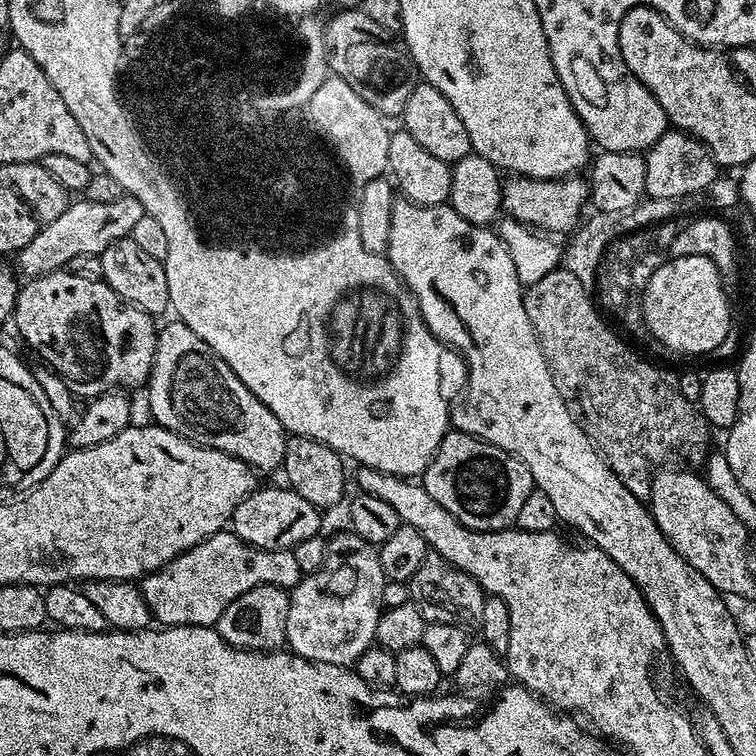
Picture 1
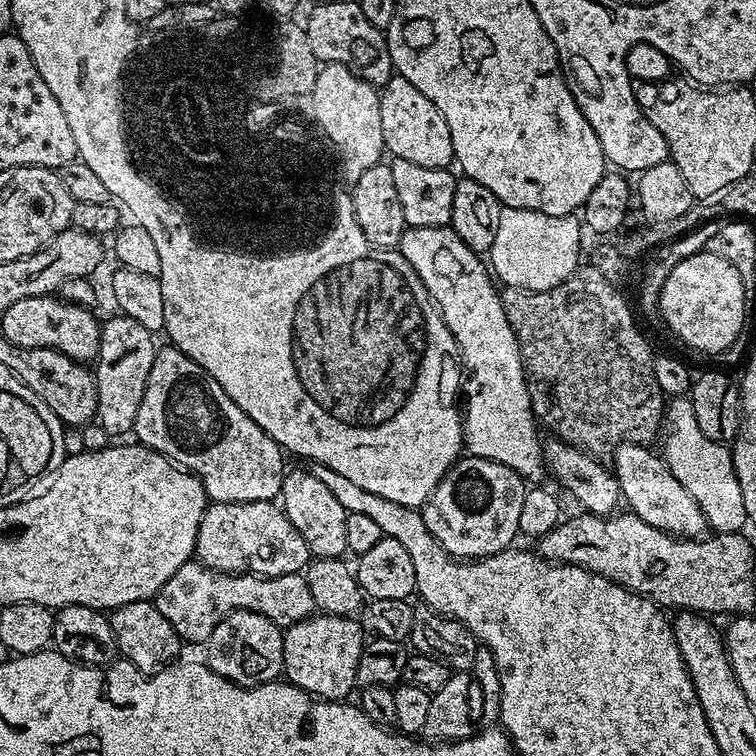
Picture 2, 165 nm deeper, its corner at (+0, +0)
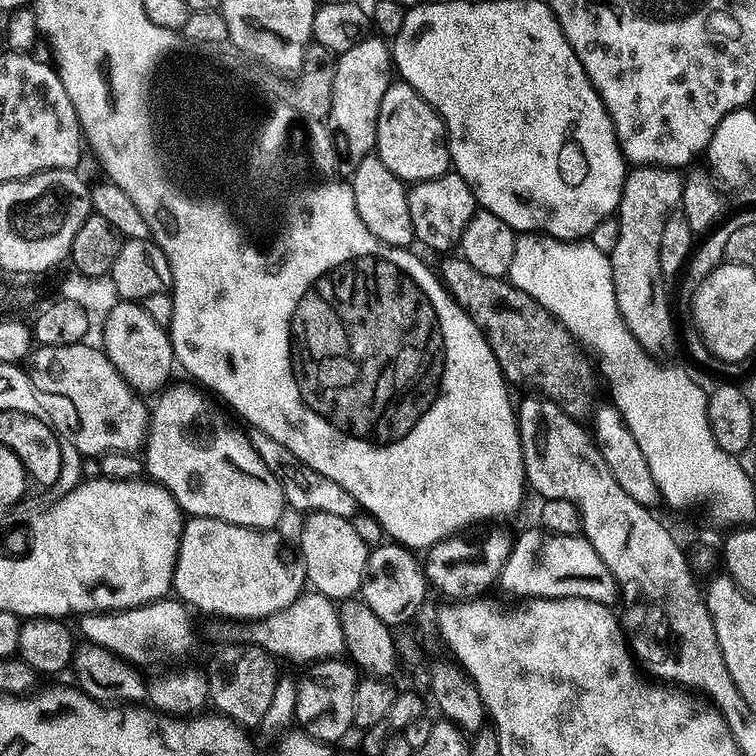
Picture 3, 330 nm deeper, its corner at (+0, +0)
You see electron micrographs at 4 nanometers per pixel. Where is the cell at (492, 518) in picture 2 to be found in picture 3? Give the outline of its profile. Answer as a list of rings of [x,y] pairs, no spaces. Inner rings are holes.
[[[492,528],[481,538],[480,548],[472,549],[470,545],[463,544],[460,538],[448,536],[427,549],[425,556],[428,557],[422,560],[424,577],[444,598],[458,601],[483,597],[487,593],[484,591],[499,581],[502,566],[506,566],[506,558],[510,558],[513,539],[513,533],[508,533],[506,529]]]

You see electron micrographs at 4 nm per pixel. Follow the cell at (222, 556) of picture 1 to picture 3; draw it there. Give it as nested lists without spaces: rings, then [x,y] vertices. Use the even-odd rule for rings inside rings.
[[[305,590],[300,593],[298,599],[290,602],[290,606],[251,622],[233,622],[227,618],[213,619],[208,632],[214,639],[224,640],[220,642],[225,645],[256,644],[273,658],[279,658],[281,661],[293,660],[296,664],[308,666],[318,660],[339,657],[345,651],[342,623],[339,622],[337,609],[332,598],[315,590]]]

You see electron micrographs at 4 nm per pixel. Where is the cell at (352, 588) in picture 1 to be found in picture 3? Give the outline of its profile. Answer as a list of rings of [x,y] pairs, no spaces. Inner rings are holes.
[[[331,658],[315,661],[305,672],[308,673],[298,680],[295,723],[314,740],[340,742],[336,740],[342,739],[348,728],[353,727],[357,669],[347,659]]]

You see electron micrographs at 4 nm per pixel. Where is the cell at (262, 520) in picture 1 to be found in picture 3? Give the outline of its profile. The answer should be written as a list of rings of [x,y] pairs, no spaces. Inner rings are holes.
[[[205,516],[185,519],[172,575],[175,595],[193,609],[233,622],[251,622],[290,606],[305,591],[305,569],[278,533]]]

